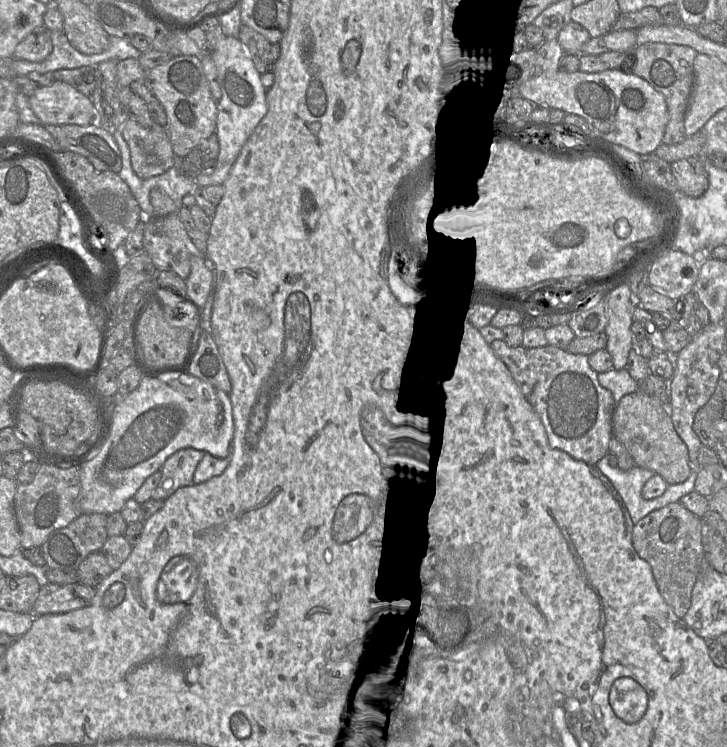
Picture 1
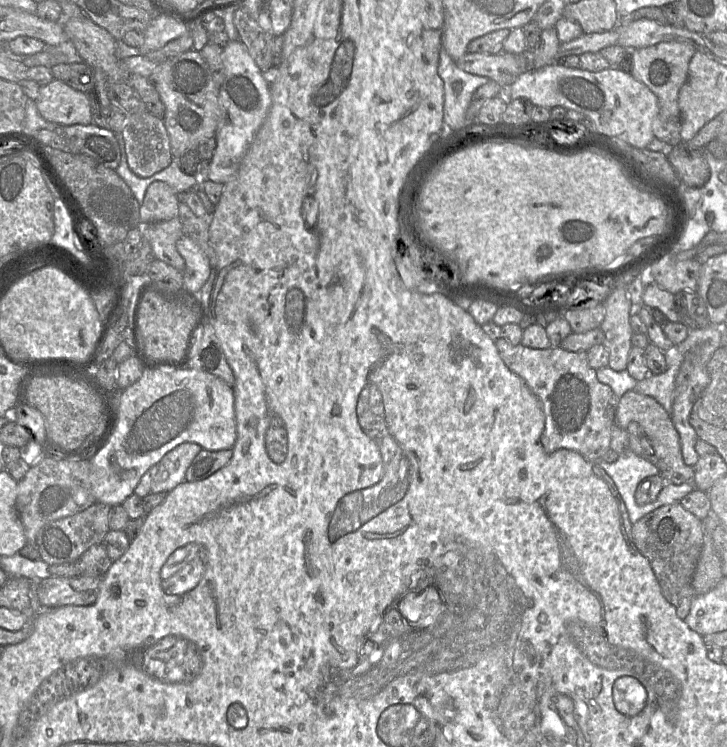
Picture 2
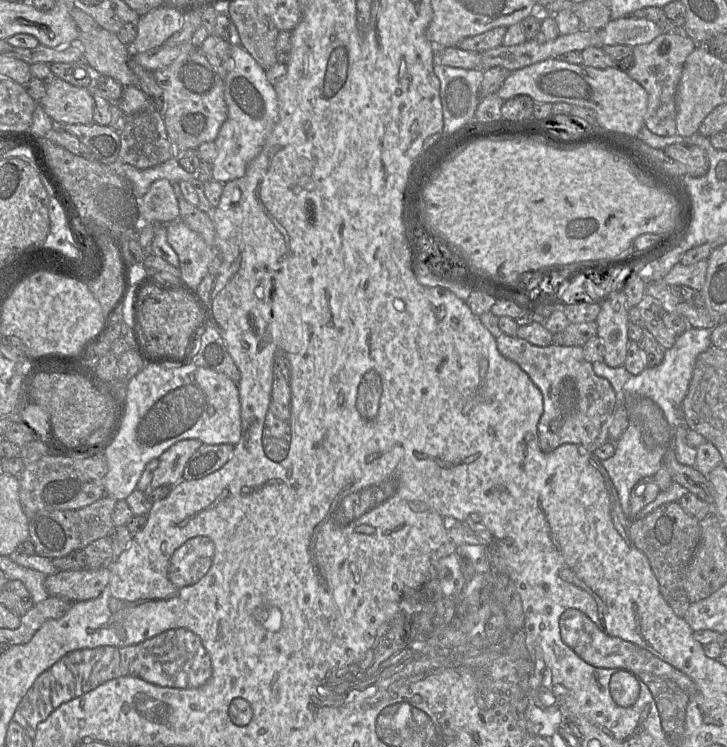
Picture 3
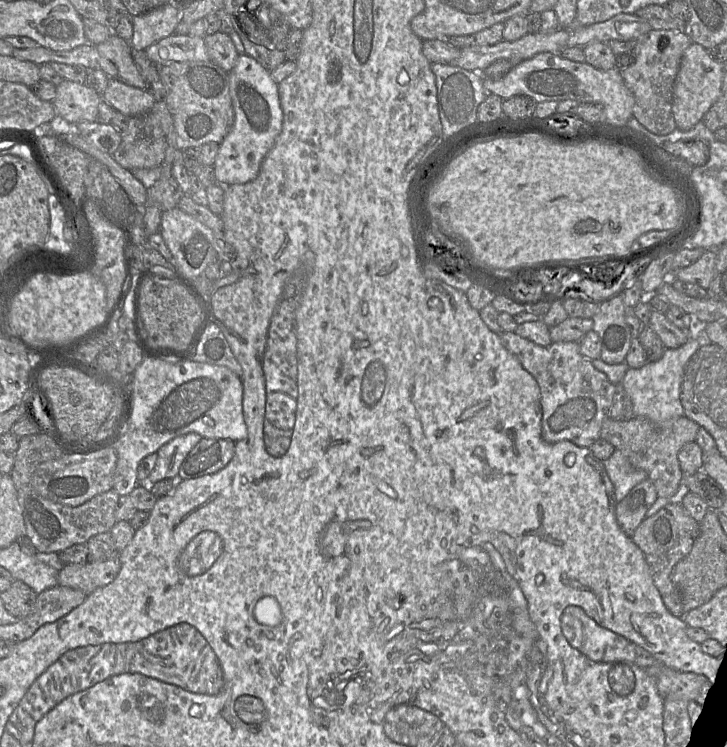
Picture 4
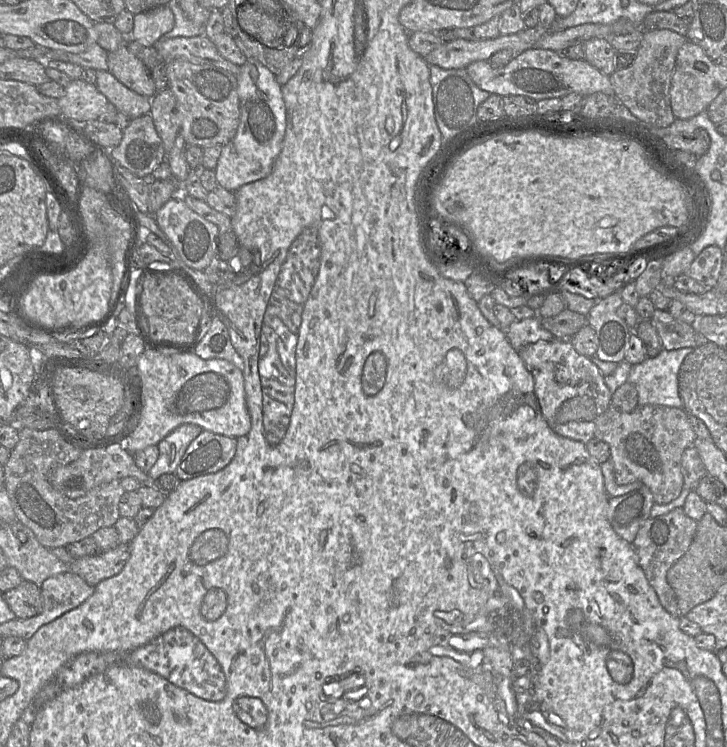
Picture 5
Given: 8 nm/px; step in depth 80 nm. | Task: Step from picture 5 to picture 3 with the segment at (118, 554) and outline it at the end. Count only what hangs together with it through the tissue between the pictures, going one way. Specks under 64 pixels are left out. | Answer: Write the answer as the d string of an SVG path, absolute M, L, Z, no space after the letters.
M110 568L57 571L45 580L49 596L79 602L98 597L110 580Z

